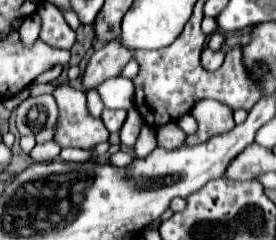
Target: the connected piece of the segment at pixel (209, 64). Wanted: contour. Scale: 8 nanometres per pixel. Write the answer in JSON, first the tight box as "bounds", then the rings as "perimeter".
{"bounds":[202,50,224,70],"perimeter":[[[204,50],[202,52],[202,66],[206,70],[216,70],[220,64],[224,62],[224,50],[218,50],[218,52],[212,52],[212,50]]]}

